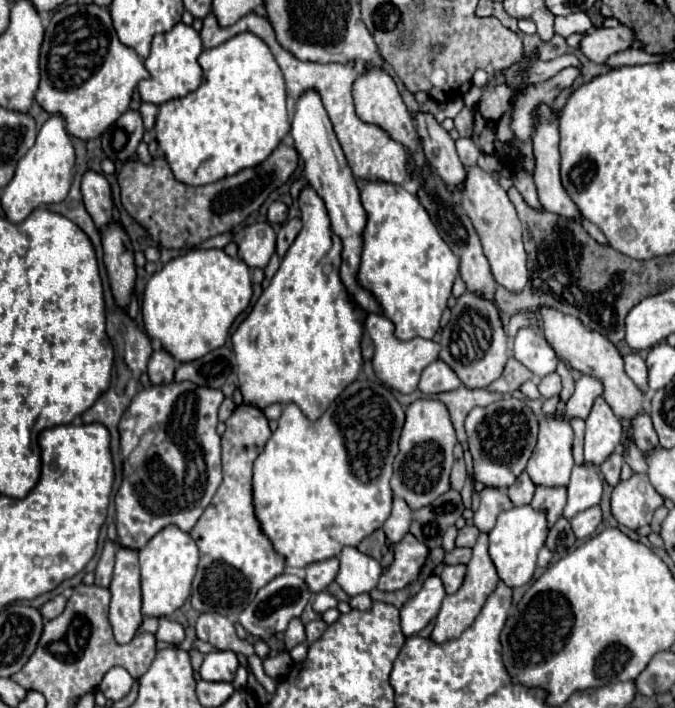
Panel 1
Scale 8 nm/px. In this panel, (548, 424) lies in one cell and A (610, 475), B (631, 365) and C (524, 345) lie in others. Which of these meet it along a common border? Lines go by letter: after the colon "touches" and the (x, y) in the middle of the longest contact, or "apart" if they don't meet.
A: apart
B: apart
C: apart

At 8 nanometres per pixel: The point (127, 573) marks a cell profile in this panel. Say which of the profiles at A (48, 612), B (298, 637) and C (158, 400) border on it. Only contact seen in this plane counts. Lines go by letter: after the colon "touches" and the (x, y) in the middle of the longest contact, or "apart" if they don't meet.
A: apart
B: apart
C: touches (128, 547)

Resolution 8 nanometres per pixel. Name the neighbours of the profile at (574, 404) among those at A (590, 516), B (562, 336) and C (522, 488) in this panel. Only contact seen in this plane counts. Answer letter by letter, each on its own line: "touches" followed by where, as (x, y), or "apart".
A: apart
B: touches (598, 379)
C: apart

